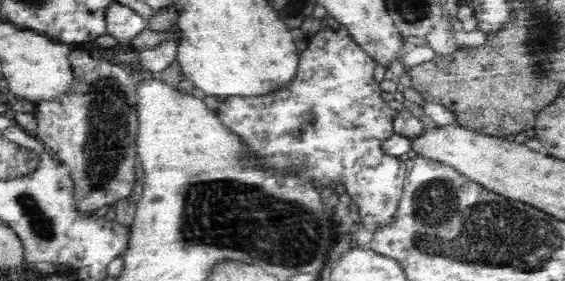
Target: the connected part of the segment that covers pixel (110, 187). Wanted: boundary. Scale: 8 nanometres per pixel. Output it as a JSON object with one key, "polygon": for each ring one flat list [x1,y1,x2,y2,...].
{"polygon":[[82,46,70,51,68,60,72,71,69,87,55,99,40,99,35,103,36,110,33,116,36,116,38,128,34,135,40,138,50,148,56,160,70,171,70,178,74,183,76,210,81,216,88,218,95,214,98,208,115,205,133,192,134,168,138,160,136,79,119,65,93,58]]}

